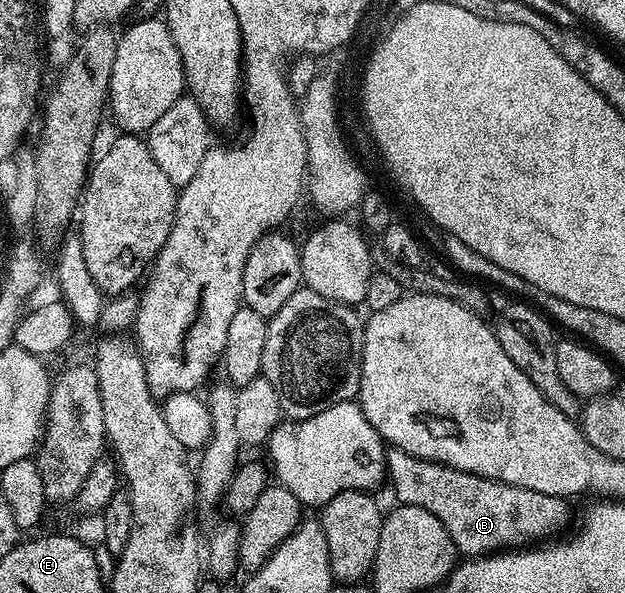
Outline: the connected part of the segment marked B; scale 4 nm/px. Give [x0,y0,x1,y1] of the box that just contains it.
[386,449,571,559]

